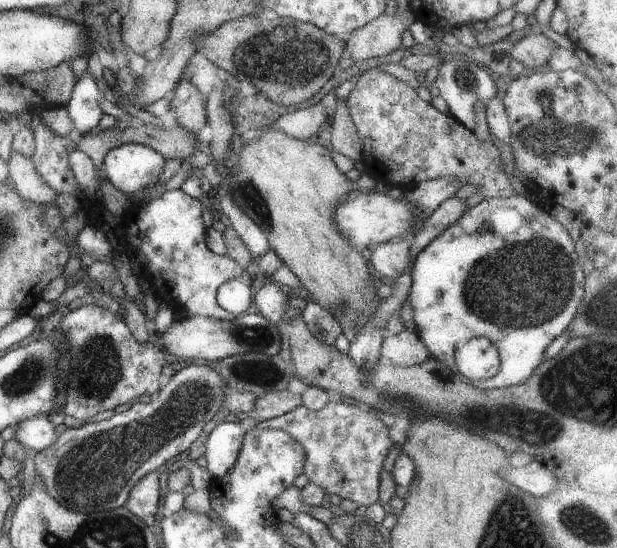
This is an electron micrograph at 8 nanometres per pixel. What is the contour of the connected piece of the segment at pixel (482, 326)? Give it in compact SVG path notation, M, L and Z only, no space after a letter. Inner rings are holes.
M517 193L514 196L510 196L510 198L492 197L484 199L476 206L469 207L460 220L451 224L442 234L439 234L432 242L428 243L428 246L420 250L418 256L413 260L411 267L412 286L410 288L408 302L410 302L410 306L414 310L414 320L416 328L418 328L417 334L420 336L420 340L426 344L426 348L430 350L432 358L444 362L454 374L459 376L464 382L476 386L476 388L480 388L481 390L500 389L508 388L510 385L522 384L534 374L534 369L544 360L544 350L548 348L552 340L563 334L574 316L576 316L576 311L580 306L580 302L582 302L585 289L585 276L587 273L582 269L582 260L583 255L580 246L570 237L566 228L549 212L544 211L540 206L530 201L528 196L525 197ZM477 336L487 338L498 349L500 368L492 378L471 381L460 375L456 366L455 352L458 348L462 348L468 340L472 340L472 338L476 338Z

